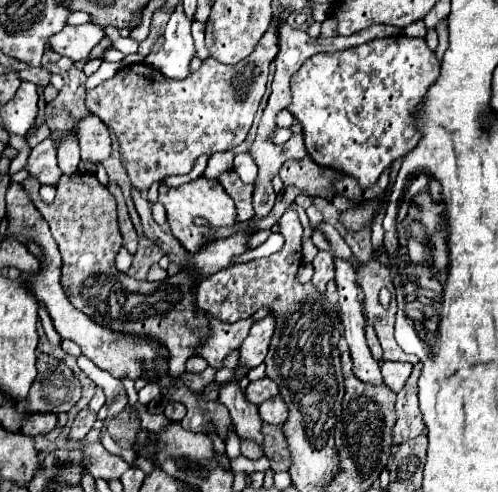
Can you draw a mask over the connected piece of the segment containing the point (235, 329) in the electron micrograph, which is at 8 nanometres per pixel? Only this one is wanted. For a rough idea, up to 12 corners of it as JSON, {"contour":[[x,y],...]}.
{"contour":[[210,318],[200,358],[212,368],[248,336],[252,318],[234,324]]}

